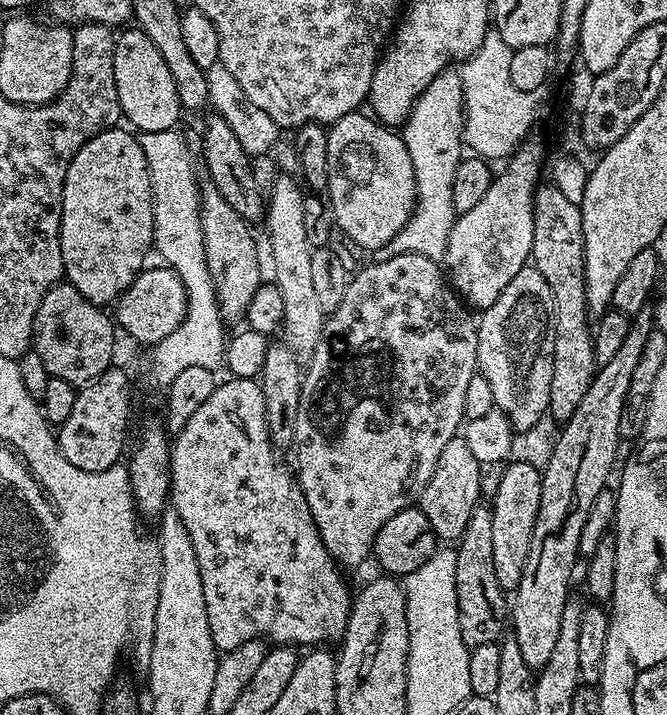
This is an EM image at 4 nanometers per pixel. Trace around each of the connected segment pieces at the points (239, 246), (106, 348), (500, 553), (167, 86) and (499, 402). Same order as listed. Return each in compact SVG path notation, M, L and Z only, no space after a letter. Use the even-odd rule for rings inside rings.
M210 182L205 183L200 191L200 221L202 222L203 246L207 268L215 283L216 300L220 314L225 321L238 321L245 312L264 280L260 264L260 252L249 230L249 223L242 219L236 210L218 193Z
M61 282L42 298L34 318L32 348L42 358L49 376L57 376L77 386L92 383L110 367L116 352L118 328L113 317L108 316L99 304L91 304L73 284Z
M512 460L508 465L508 469L505 467L501 471L498 490L491 493L490 507L494 518L494 575L498 578L498 586L504 589L505 593L512 594L522 582L526 558L530 558L530 538L534 538L534 522L538 518L538 506L542 502L542 472L526 462Z
M125 27L116 36L114 82L118 86L118 102L123 119L129 120L137 133L171 132L177 127L182 107L174 78L162 54L158 54L158 46L154 46L154 42L150 42L150 38L146 38L144 31L138 27Z
M525 266L510 278L510 286L498 294L494 306L483 309L479 317L478 354L479 375L490 382L498 411L520 434L528 434L548 412L550 378L554 366L554 330L556 307L546 286L546 278L534 266Z

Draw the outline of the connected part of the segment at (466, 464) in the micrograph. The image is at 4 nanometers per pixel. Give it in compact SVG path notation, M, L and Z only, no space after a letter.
M457 438L446 442L438 458L438 466L434 474L430 474L418 501L418 506L422 514L426 514L426 522L430 522L437 541L459 541L460 535L466 530L466 522L470 522L470 514L474 514L474 510L481 503L481 471L481 463L474 458L473 451L469 449L464 439Z

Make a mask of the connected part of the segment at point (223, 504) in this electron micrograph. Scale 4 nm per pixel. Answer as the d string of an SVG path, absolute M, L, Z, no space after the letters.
M237 380L217 383L214 394L190 414L190 422L175 433L174 443L170 448L172 454L172 491L170 504L182 518L182 526L190 533L190 542L194 542L194 554L198 554L198 570L202 570L202 590L206 594L206 618L210 622L210 634L214 638L217 649L221 653L234 650L251 639L261 639L276 646L320 646L323 640L343 641L344 628L348 624L350 592L344 581L345 573L341 571L335 560L329 556L326 546L320 537L318 526L310 514L310 506L306 506L306 498L300 489L300 481L296 479L293 469L279 460L277 449L272 446L272 439L266 426L266 402L262 398L262 390L256 380Z

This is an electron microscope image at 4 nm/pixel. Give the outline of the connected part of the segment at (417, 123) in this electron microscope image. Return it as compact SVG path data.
M456 66L442 69L426 86L426 90L422 90L402 125L404 145L406 150L410 150L410 162L414 162L416 205L406 226L402 226L402 230L398 230L398 234L394 234L386 246L375 249L375 262L386 262L398 254L422 254L440 262L448 255L450 230L456 225L458 215L454 210L454 170L458 170L466 148L460 71Z

